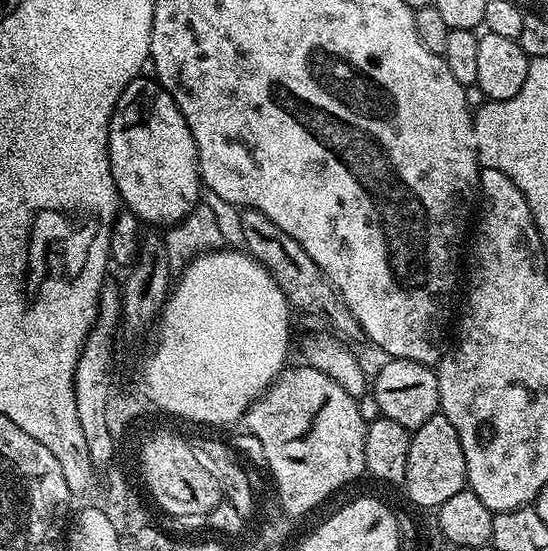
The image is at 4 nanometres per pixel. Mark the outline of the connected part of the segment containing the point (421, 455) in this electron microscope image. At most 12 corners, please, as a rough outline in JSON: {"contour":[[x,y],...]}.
{"contour":[[437,412],[411,431],[402,490],[438,508],[465,489],[462,440]]}

